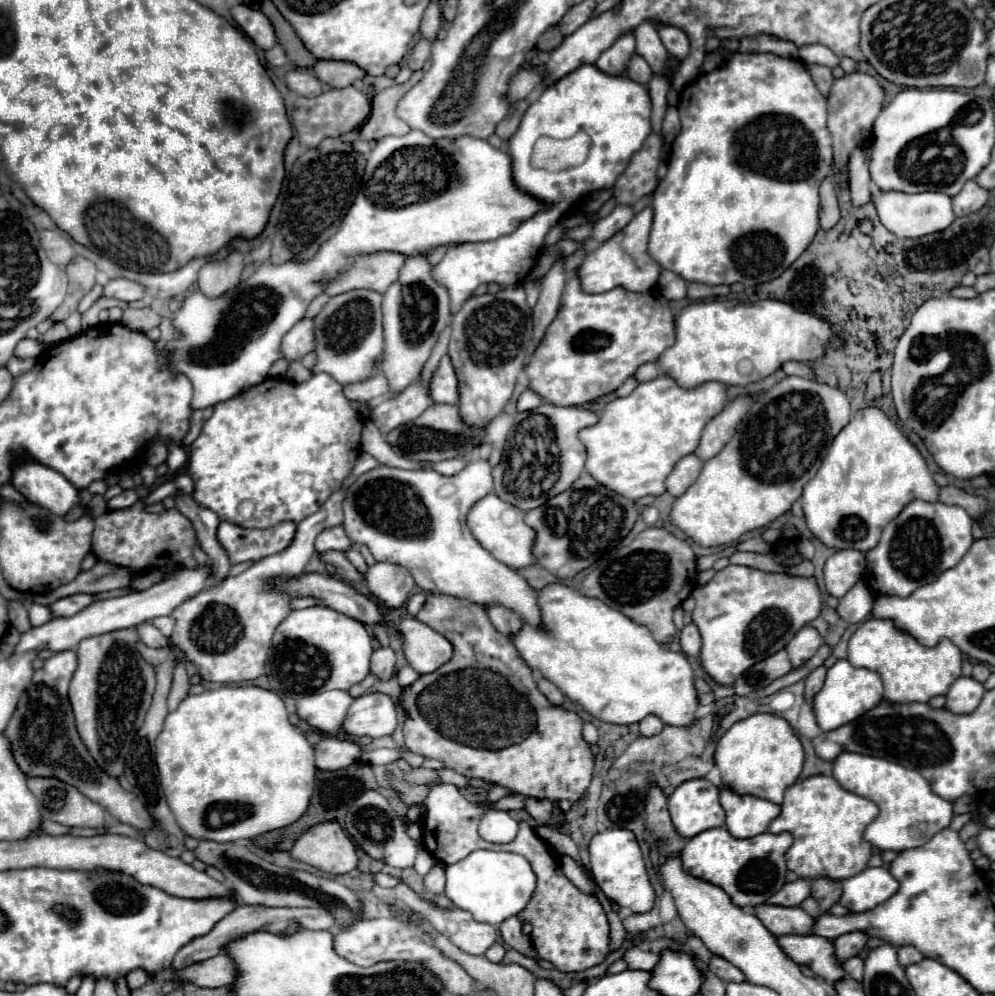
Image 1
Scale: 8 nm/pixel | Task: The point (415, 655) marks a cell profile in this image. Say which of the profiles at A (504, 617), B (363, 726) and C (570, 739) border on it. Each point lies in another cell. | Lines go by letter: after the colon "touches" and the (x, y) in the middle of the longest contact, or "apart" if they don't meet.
A: apart
B: apart
C: touches (443, 636)

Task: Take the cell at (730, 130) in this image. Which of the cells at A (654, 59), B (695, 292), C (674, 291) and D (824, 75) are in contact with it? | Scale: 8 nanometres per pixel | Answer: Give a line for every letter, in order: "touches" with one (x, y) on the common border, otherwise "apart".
A: apart
B: touches (707, 284)
C: touches (676, 274)
D: touches (813, 80)

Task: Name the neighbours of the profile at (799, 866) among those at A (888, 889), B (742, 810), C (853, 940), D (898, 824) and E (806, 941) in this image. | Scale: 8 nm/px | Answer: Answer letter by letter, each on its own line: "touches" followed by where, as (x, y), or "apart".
A: touches (853, 875)
B: touches (774, 818)
C: apart
D: touches (865, 798)
E: apart

